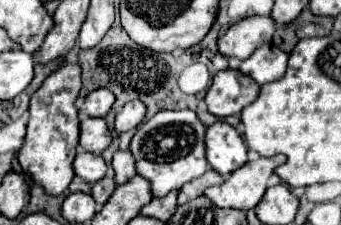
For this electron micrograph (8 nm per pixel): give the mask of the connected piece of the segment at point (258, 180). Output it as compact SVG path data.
M284 155L276 157L260 157L256 161L248 161L244 167L230 173L230 177L216 187L208 187L204 195L218 207L234 207L234 209L254 209L268 187L268 177L274 173L278 165L286 161Z

